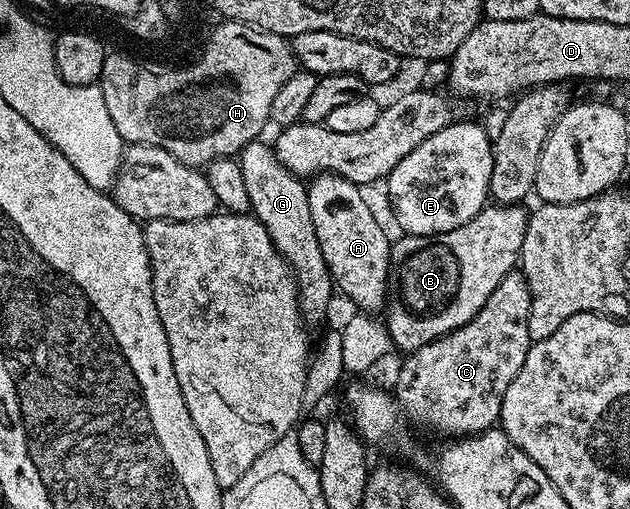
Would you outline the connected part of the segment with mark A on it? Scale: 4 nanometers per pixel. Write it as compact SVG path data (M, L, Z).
M334 174L318 175L308 185L311 202L311 222L315 222L315 238L319 238L319 250L323 250L323 262L329 267L336 291L354 304L354 309L365 314L377 314L391 296L391 264L389 268L389 236L367 201L361 197L362 189L349 180Z

